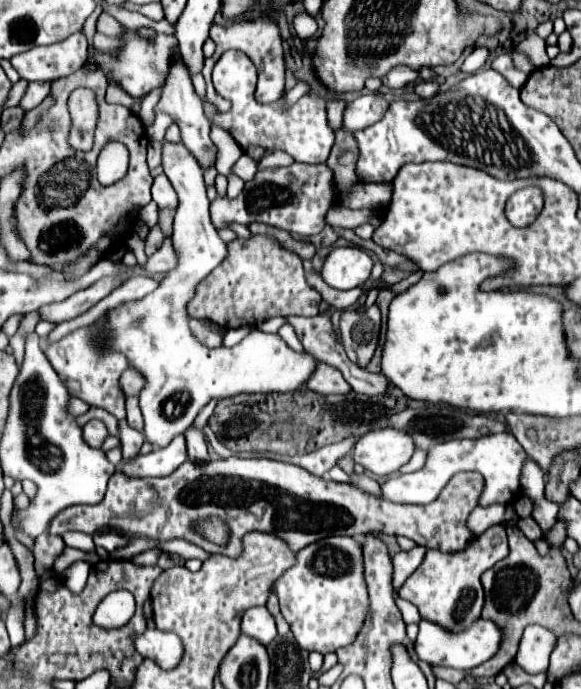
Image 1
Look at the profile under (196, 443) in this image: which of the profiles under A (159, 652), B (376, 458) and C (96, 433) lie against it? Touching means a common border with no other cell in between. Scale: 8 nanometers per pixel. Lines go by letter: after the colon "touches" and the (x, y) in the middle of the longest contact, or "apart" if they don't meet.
A: apart
B: apart
C: apart

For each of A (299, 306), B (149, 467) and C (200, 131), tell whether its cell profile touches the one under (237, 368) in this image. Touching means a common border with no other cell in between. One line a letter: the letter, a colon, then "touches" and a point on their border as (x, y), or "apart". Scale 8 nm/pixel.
A: touches (202, 279)
B: touches (169, 442)
C: touches (192, 155)

